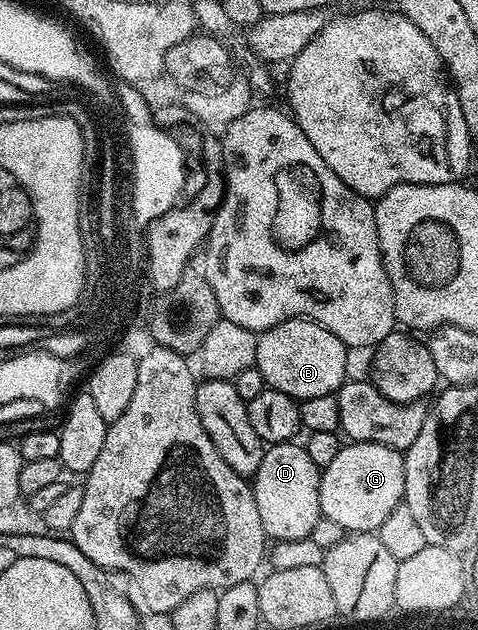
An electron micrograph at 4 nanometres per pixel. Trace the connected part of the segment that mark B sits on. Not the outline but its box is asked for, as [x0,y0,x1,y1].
[254,318,348,400]

